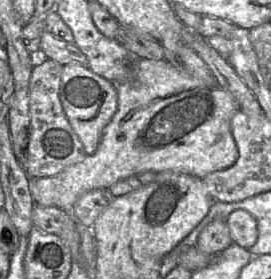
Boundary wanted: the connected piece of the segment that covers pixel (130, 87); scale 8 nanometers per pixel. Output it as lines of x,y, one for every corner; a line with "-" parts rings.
139,58
132,80
117,85
118,108
111,121
103,129
95,153
50,177
29,178
29,190
35,204
55,206
71,212
76,201
86,192
109,189
118,181
145,171
156,173
173,171
198,178
227,169
235,164
239,152
231,132
231,119
240,106
225,89
206,87
200,80
179,71
166,59

